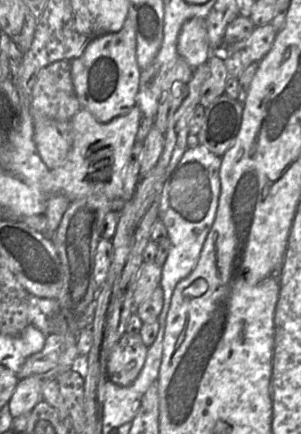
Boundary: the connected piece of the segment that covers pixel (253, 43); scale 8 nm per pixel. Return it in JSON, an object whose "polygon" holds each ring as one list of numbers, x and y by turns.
{"polygon":[[271,24,256,27,244,40,220,48,229,77,237,78,252,63,260,62,271,49,278,31]]}

